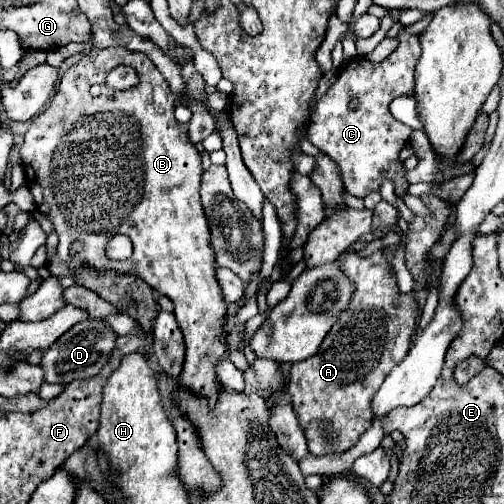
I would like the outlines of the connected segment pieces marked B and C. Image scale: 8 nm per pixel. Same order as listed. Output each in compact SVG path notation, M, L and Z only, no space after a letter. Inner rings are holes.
M106 47L106 49L100 49L98 53L94 53L92 49L86 49L84 53L82 53L82 59L76 63L76 65L72 65L64 75L62 75L62 79L60 79L60 85L58 85L58 91L56 91L56 95L52 97L52 101L50 101L50 105L48 105L48 109L46 111L42 111L36 119L32 119L32 123L30 123L30 127L28 127L28 131L26 131L26 135L24 135L24 143L22 143L22 149L20 149L20 159L22 159L22 167L24 167L24 173L26 173L26 183L28 183L28 189L32 191L32 195L34 195L34 201L36 201L36 207L38 207L38 211L40 213L44 213L44 215L48 215L50 217L50 221L54 223L54 231L56 231L56 235L58 235L58 239L60 239L60 243L58 243L58 253L48 261L48 269L50 269L50 273L54 275L54 277L62 277L62 275L68 275L70 271L68 269L74 269L76 265L90 265L90 267L96 267L96 269L114 269L114 271L118 271L118 273L132 273L132 275L138 275L138 277L142 277L154 291L158 291L160 295L168 295L170 299L172 299L172 303L174 303L174 315L176 315L176 319L178 319L178 325L180 325L180 329L182 329L182 333L184 333L184 339L186 339L186 361L184 361L184 369L182 369L182 375L178 377L178 381L180 381L180 385L184 385L184 387L188 387L188 389L192 389L194 393L200 393L200 395L206 395L208 397L208 401L210 401L210 405L214 405L214 401L216 401L216 391L218 391L218 387L220 387L220 383L218 383L218 379L216 379L216 373L214 373L214 363L224 355L224 337L222 337L222 313L226 311L226 303L224 303L224 299L222 299L222 293L220 293L220 289L218 289L218 281L216 281L216 277L214 277L214 253L212 253L212 249L210 249L210 229L208 229L208 223L206 223L206 217L204 217L204 211L202 211L202 205L200 205L200 177L202 177L202 165L200 165L200 155L198 155L198 151L196 151L196 147L190 143L190 139L188 139L188 125L180 125L176 119L174 119L174 103L178 101L178 93L174 93L172 89L170 89L170 85L168 85L168 81L160 75L160 71L156 69L156 65L150 61L150 57L146 55L146 53L136 53L136 51L128 51L126 47ZM118 65L128 65L128 67L132 67L134 71L136 71L136 75L138 75L138 83L134 85L134 87L130 87L130 89L124 89L124 91L114 91L114 89L110 89L110 93L106 93L106 89L104 89L104 77L106 77L106 73L110 71L110 69L114 69L114 67L118 67ZM92 85L102 85L102 89L104 89L104 93L100 93L98 97L92 97L90 95L90 87ZM118 233L122 233L122 235L126 235L126 237L130 237L130 241L132 241L132 245L134 245L134 253L132 253L132 257L130 259L126 259L126 261L114 261L114 259L110 259L108 255L106 255L106 243L114 237L114 235L118 235ZM76 241L80 241L82 245L84 245L84 249L80 251L80 253L76 253L76 255L70 255L68 253L68 245L72 245L72 243L76 243Z
M402 27L396 39L398 47L394 53L378 65L364 59L348 61L336 83L324 97L320 97L320 101L316 101L306 123L308 141L334 159L340 169L344 189L356 197L378 191L384 179L394 181L396 193L408 191L408 181L404 177L406 169L400 165L398 155L402 147L410 145L412 129L396 121L390 115L388 105L396 97L414 95L414 67L420 59L420 39L418 35L410 35L408 27ZM352 99L358 101L356 107L350 105Z

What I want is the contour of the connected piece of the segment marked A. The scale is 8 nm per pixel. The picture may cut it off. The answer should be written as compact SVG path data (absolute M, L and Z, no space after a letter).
M348 251L340 257L340 269L356 285L350 303L340 313L340 319L332 325L328 335L324 337L318 353L292 365L290 383L286 385L286 393L290 395L292 407L308 437L308 449L316 457L348 451L352 445L356 445L360 435L370 427L374 419L372 397L382 385L392 365L398 363L408 353L412 333L416 329L416 319L420 315L416 293L414 291L402 293L398 289L394 269L382 251L374 251L370 257L360 257L356 251Z

